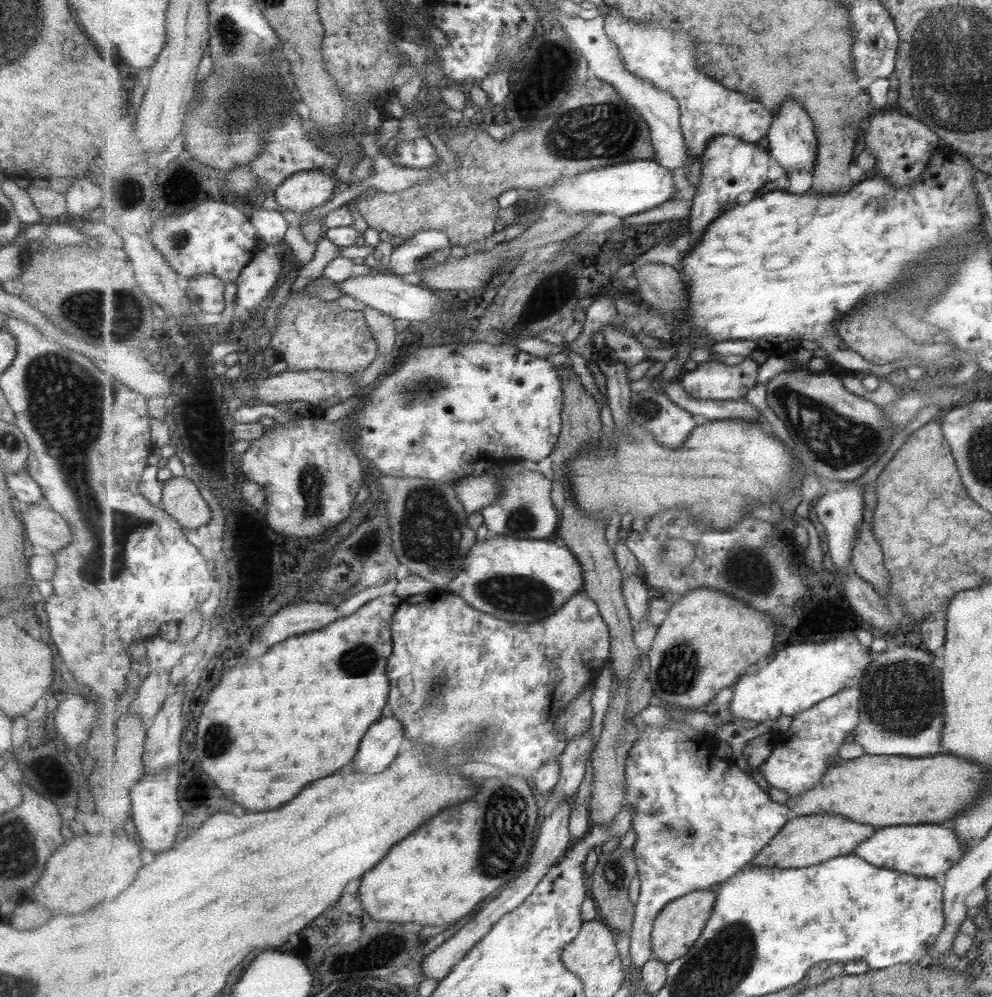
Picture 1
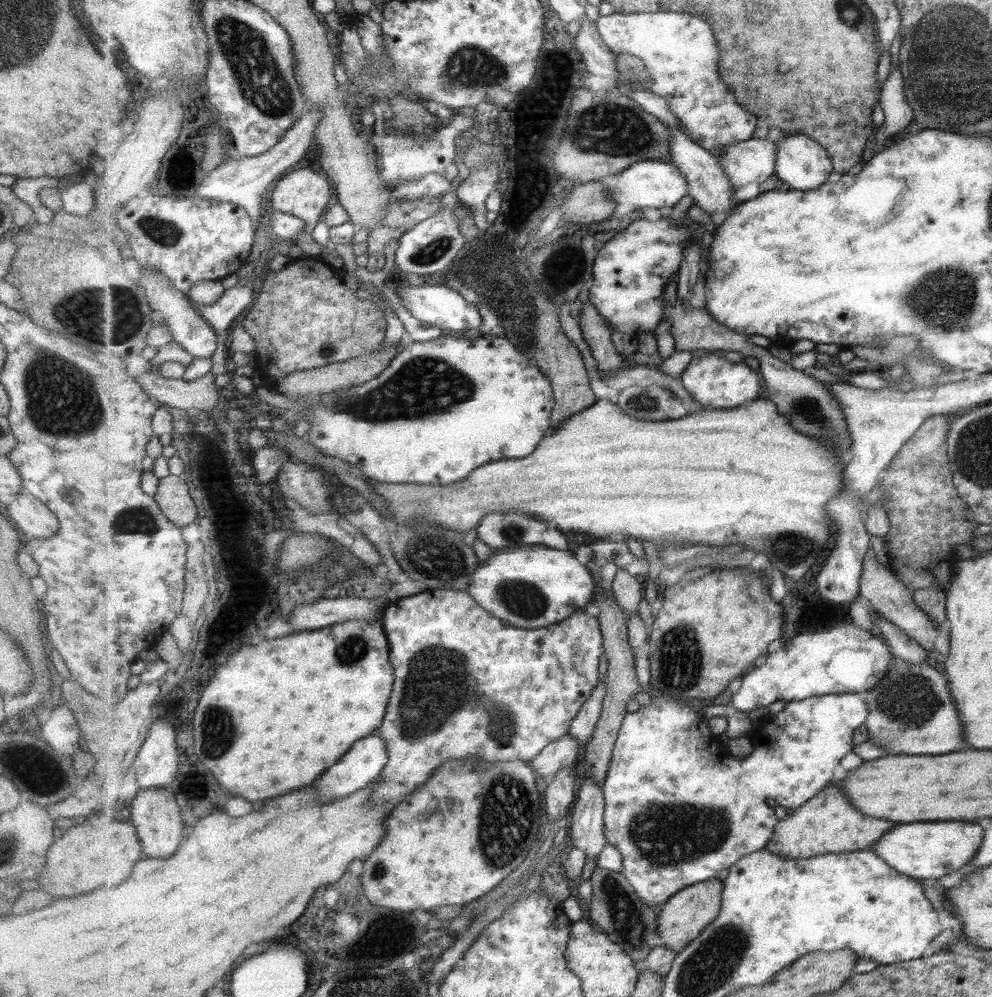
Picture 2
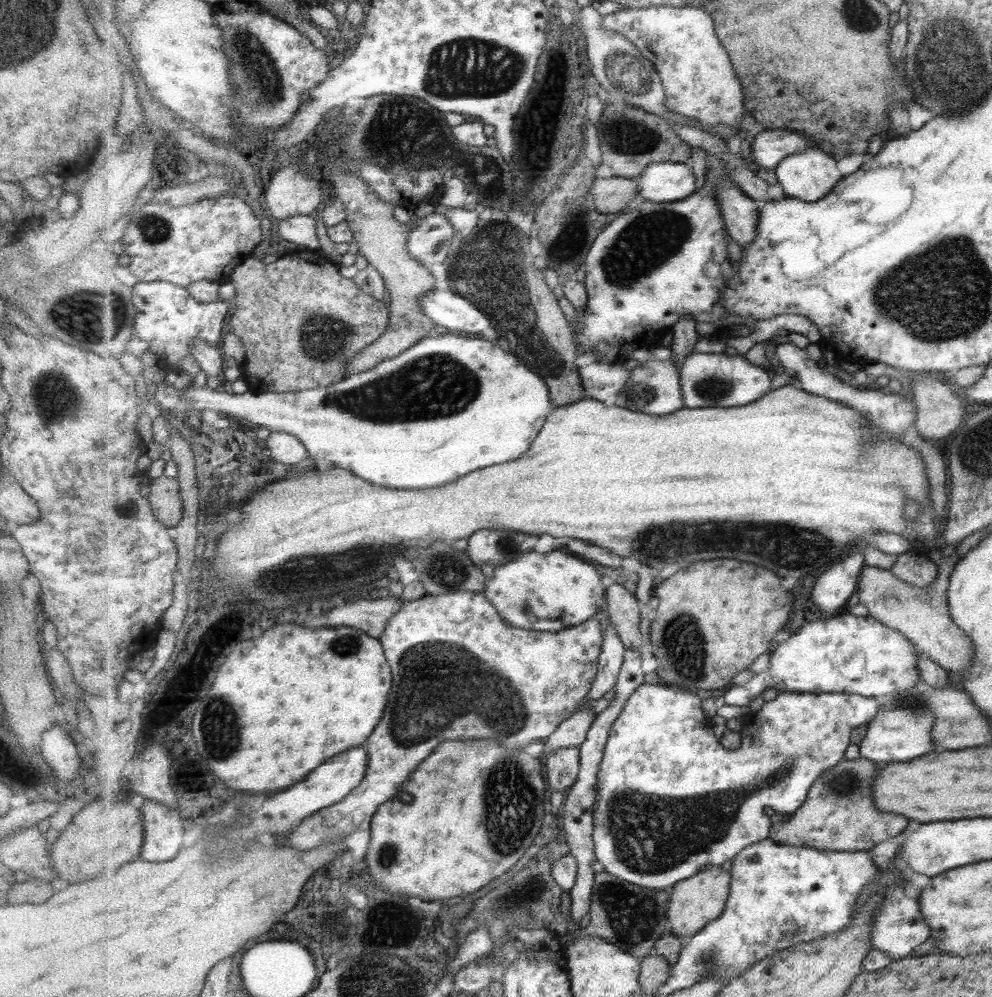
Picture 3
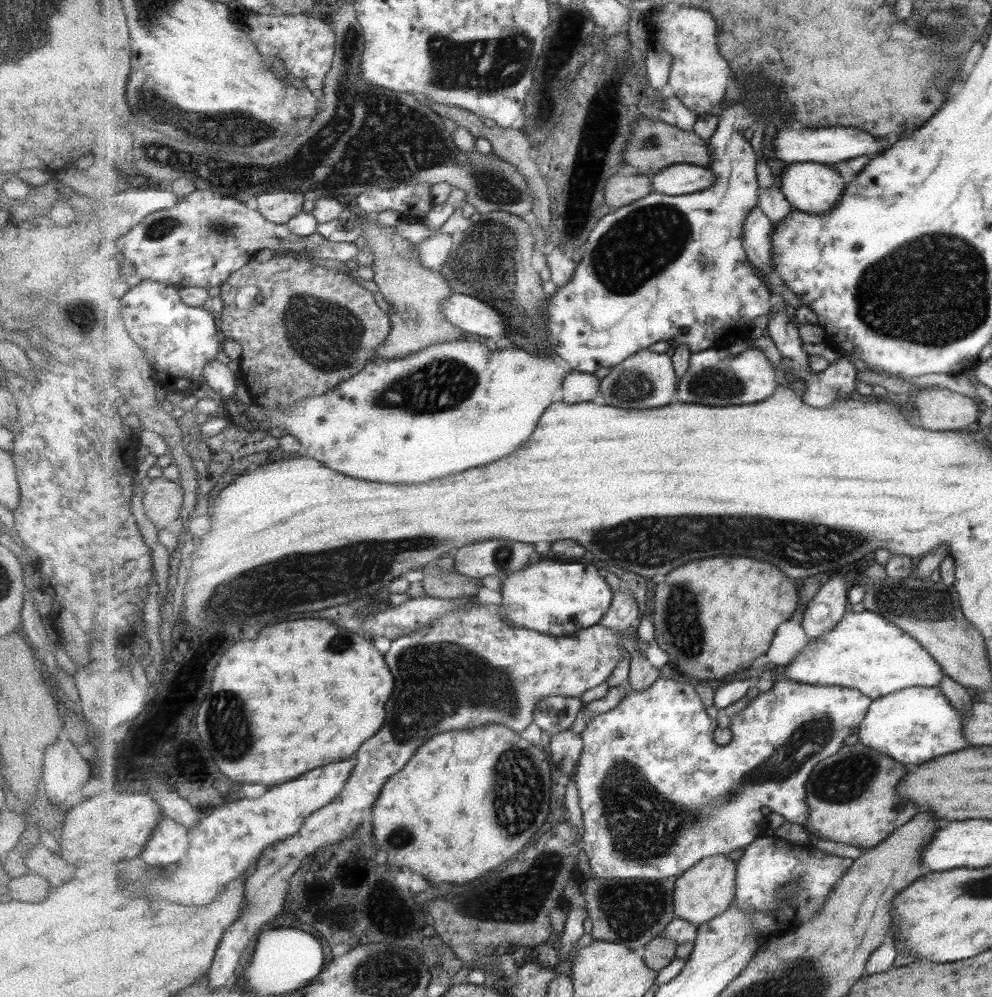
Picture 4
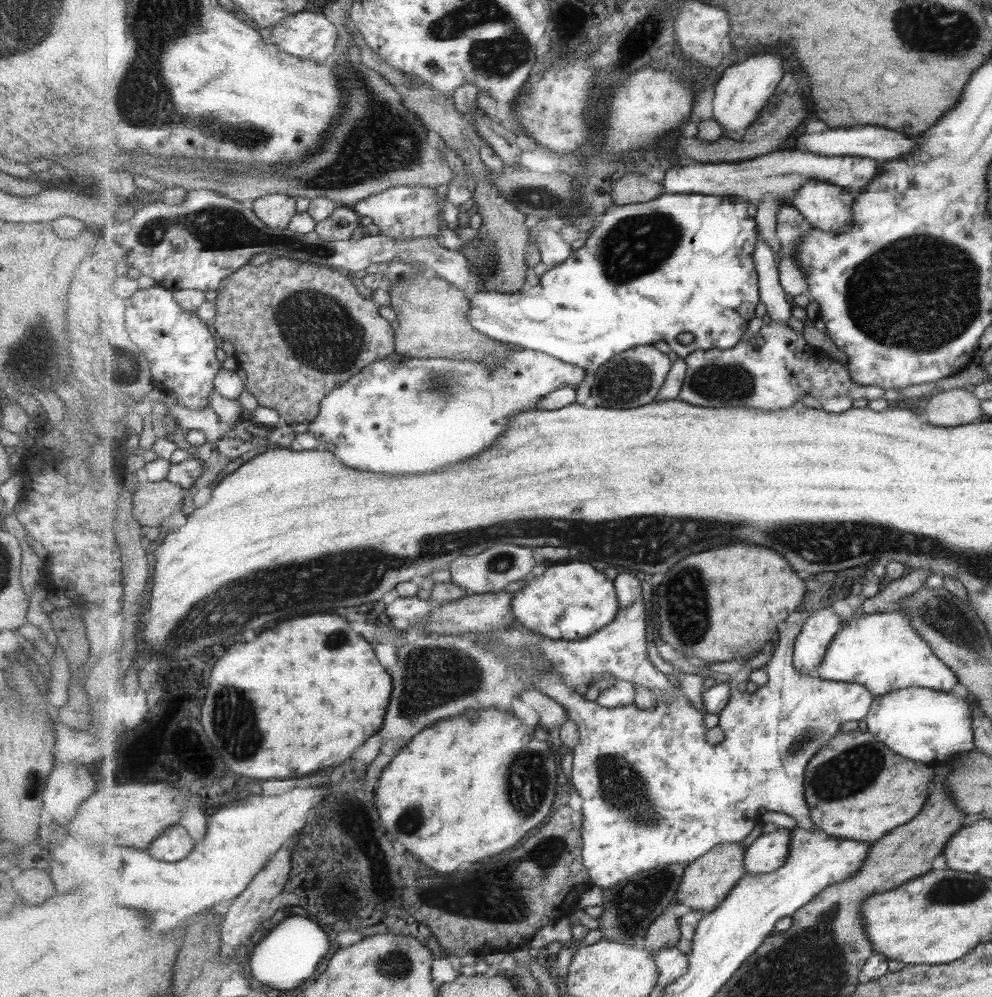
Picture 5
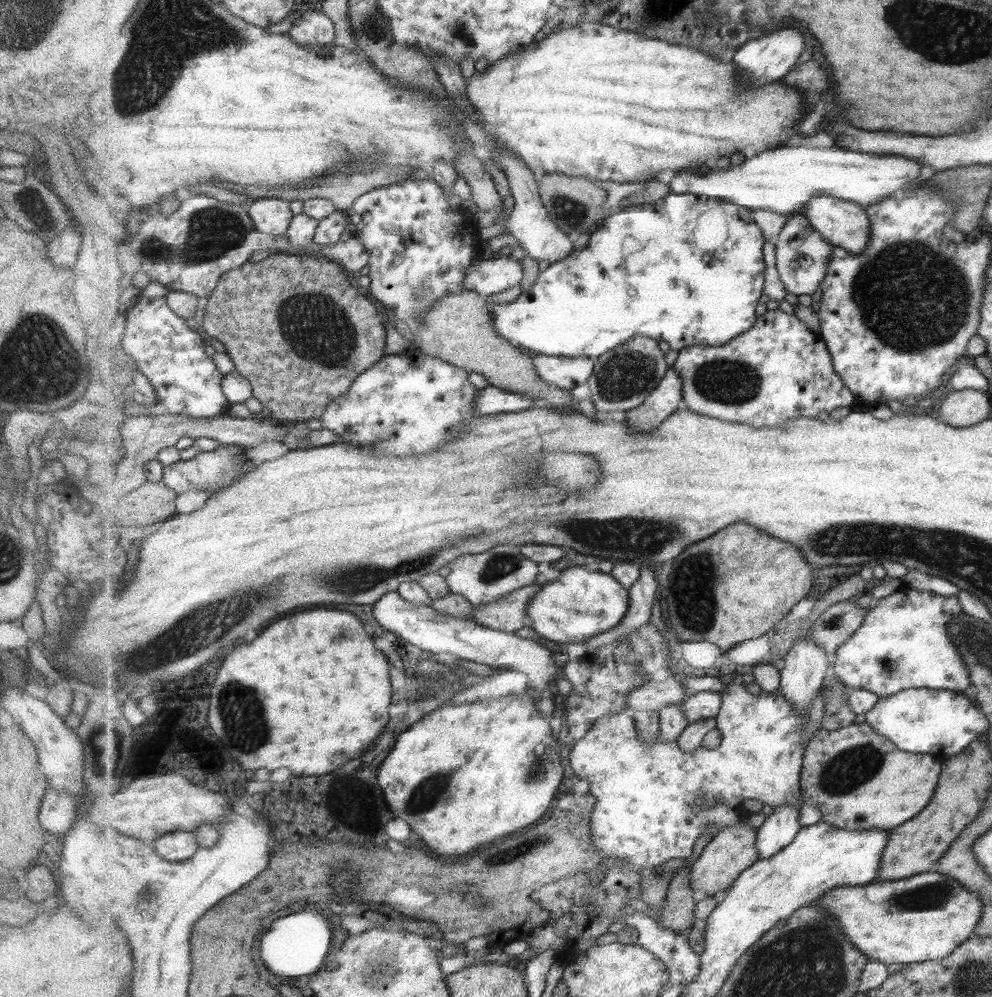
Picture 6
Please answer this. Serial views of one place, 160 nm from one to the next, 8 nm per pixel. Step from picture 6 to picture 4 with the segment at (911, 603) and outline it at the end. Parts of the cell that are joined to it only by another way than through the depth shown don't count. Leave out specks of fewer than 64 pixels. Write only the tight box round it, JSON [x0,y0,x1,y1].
[761,610,945,699]

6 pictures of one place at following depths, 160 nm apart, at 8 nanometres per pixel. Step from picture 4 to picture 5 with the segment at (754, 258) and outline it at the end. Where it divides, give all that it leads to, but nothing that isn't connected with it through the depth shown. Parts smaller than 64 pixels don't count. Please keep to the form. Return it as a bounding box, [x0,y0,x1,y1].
[755,239,791,322]

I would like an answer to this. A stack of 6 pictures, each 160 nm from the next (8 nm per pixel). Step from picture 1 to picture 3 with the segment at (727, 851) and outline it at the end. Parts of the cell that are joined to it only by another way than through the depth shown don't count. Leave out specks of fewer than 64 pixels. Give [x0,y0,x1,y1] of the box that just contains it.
[592,682,881,890]

